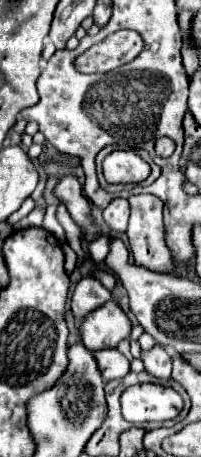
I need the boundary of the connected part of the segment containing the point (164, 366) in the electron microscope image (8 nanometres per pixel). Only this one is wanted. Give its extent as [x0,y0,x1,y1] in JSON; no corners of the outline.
[141,346,171,380]

